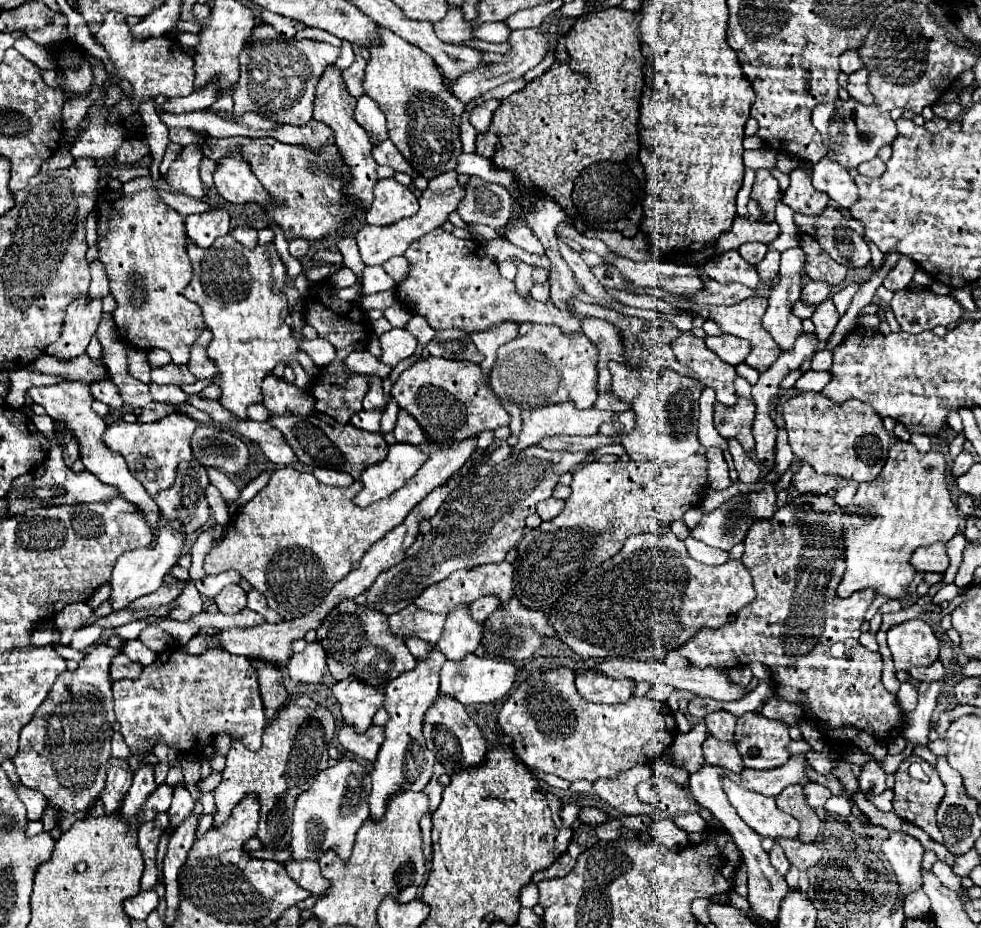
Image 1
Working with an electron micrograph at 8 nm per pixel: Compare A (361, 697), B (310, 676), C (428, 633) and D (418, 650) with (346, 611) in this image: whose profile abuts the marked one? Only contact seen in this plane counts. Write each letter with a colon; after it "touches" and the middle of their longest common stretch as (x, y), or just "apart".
A: touches (360, 681)
B: touches (324, 653)
C: touches (391, 633)
D: touches (410, 651)

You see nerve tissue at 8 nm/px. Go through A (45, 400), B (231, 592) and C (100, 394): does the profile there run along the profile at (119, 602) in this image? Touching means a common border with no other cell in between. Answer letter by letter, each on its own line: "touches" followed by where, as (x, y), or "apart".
A: touches (159, 527)
B: apart
C: apart

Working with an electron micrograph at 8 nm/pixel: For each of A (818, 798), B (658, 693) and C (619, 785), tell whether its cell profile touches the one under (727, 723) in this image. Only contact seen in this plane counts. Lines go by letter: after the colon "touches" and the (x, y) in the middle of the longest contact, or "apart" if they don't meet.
A: apart
B: apart
C: apart

